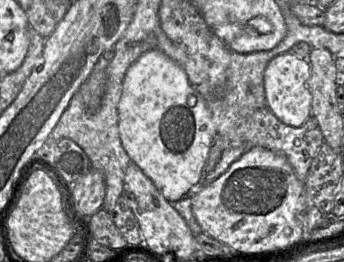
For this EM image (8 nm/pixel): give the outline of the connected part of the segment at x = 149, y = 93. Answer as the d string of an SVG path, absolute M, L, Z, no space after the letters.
M150 50L143 53L133 64L131 64L125 74L122 94L118 104L118 114L121 143L131 162L135 163L144 172L144 174L151 179L160 193L169 202L176 202L181 200L183 197L187 197L187 194L191 192L191 188L202 181L202 171L208 159L211 146L214 142L216 126L213 122L211 111L208 108L205 99L198 94L194 87L190 84L185 70L162 51Z

